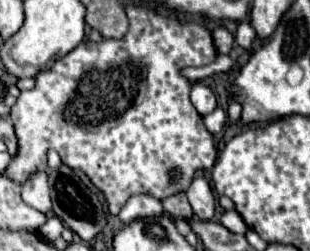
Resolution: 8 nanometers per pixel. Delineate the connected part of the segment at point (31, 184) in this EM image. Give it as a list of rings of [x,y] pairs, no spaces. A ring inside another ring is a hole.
[[[39,172],[31,176],[31,180],[27,180],[27,184],[23,186],[23,202],[43,214],[51,212],[51,198],[45,172]]]

